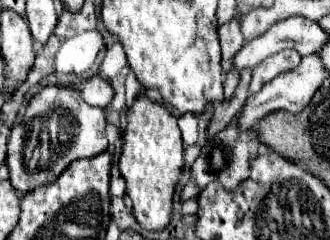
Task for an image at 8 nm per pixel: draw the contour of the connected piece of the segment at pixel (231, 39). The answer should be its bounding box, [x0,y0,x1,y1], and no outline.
[218,17,244,67]

